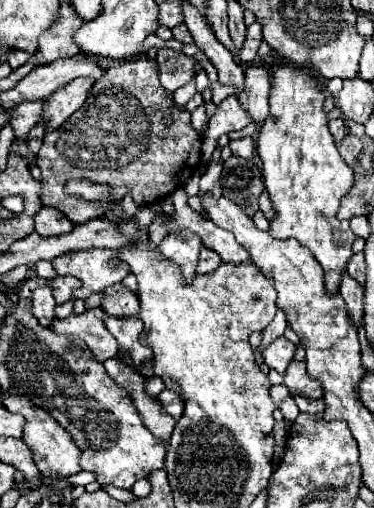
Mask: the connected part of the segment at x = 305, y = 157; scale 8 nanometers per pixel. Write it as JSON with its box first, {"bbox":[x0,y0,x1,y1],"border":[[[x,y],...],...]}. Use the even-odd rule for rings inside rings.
{"bbox":[257,62,355,292],"border":[[[287,62],[273,66],[271,76],[271,114],[257,138],[265,188],[277,210],[269,234],[273,238],[295,238],[307,246],[325,270],[327,290],[337,292],[341,270],[347,268],[347,260],[353,256],[351,244],[355,234],[349,222],[337,220],[335,214],[341,198],[351,190],[353,170],[341,158],[329,132],[327,114],[323,110],[325,94],[317,76],[305,66],[291,66]]]}

